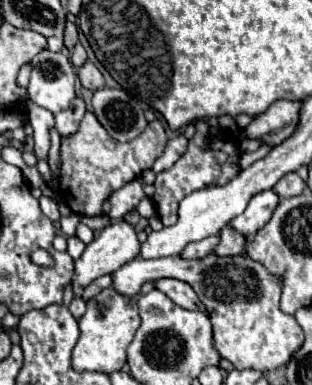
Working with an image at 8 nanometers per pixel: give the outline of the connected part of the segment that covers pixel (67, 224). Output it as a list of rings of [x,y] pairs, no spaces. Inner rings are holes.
[[[77,215],[61,217],[61,231],[63,231],[63,235],[67,235],[67,237],[75,235],[75,227],[77,227],[77,223],[79,223],[79,217],[77,217]]]

